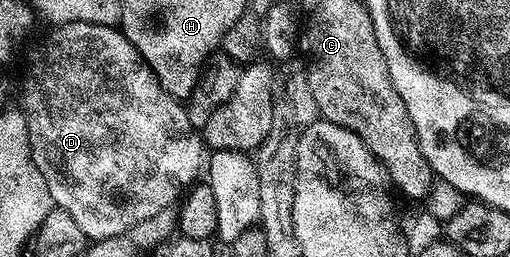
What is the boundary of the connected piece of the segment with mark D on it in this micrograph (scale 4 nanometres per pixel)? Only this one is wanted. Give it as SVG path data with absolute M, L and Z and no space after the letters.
M73 21L58 24L52 31L55 32L45 36L40 41L39 48L32 53L31 60L27 63L28 79L23 83L21 110L29 129L31 156L45 181L52 204L61 208L65 213L69 213L69 217L73 217L73 221L77 221L81 233L85 233L88 240L98 241L117 237L121 233L125 233L125 229L137 225L137 221L145 221L145 217L153 217L153 213L161 213L161 209L172 206L176 202L174 199L178 200L181 192L196 182L195 174L198 171L200 174L205 163L205 144L200 132L189 121L186 106L180 100L174 99L163 87L153 69L143 61L141 53L137 53L137 49L133 49L133 45L123 36L123 32L118 26Z

